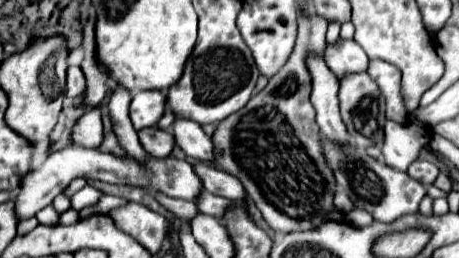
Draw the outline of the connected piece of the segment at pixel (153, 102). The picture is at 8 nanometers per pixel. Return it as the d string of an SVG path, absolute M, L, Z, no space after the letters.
M139 91L131 101L131 121L133 127L139 131L143 127L153 127L165 111L165 93L155 91Z

